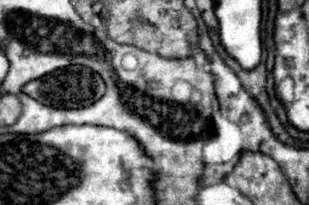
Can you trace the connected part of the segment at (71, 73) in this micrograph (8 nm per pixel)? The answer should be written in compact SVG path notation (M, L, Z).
M68 66L48 74L48 98L46 78L32 80L24 86L24 92L42 104L54 108L82 108L90 106L104 96L104 80L100 74L86 66Z

